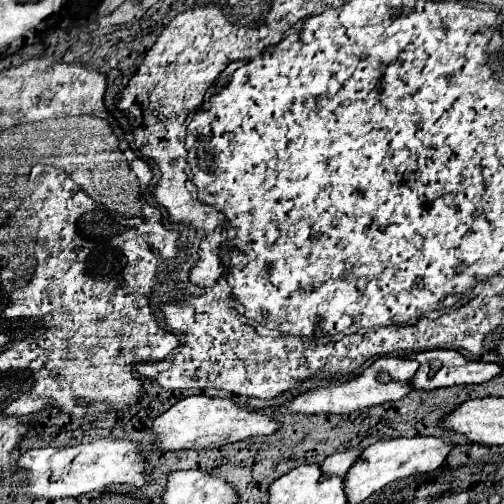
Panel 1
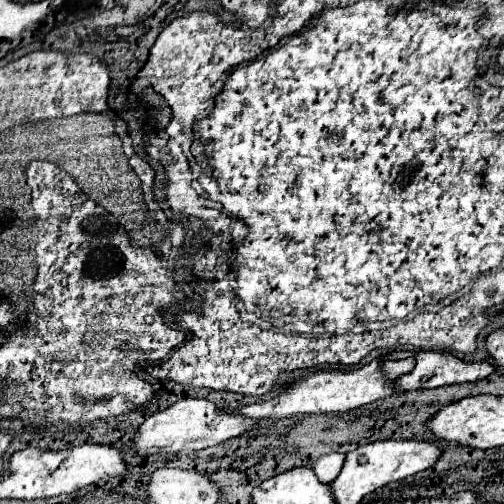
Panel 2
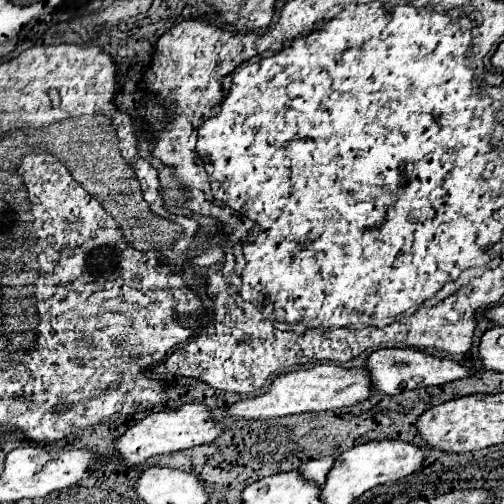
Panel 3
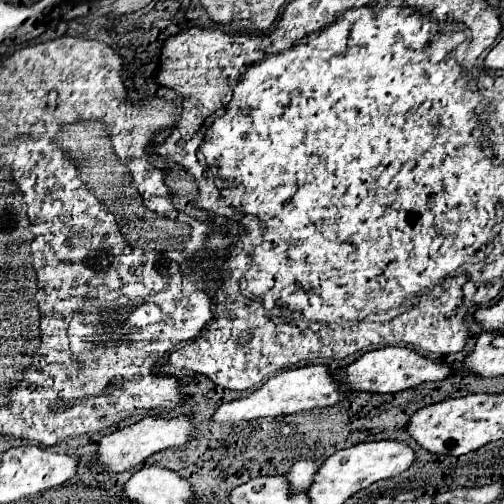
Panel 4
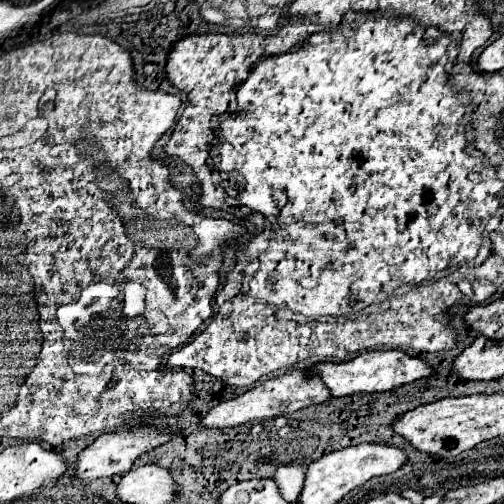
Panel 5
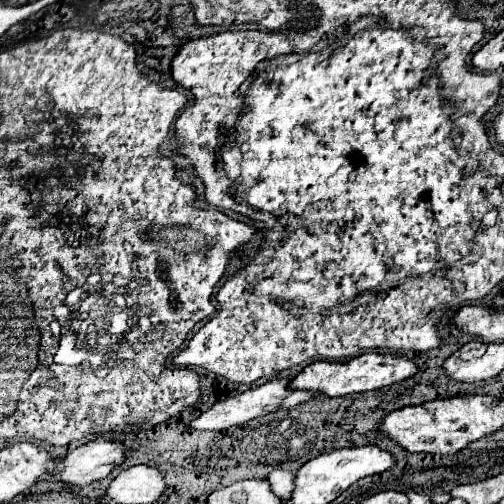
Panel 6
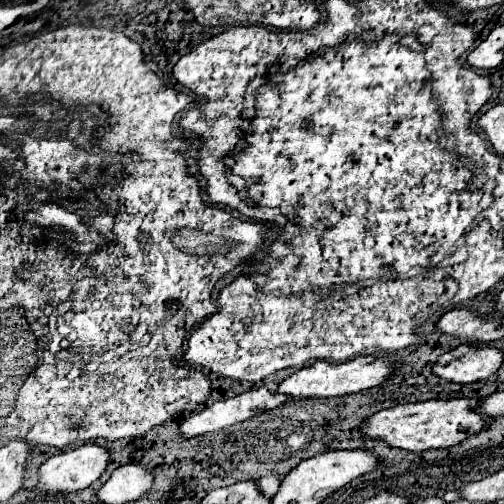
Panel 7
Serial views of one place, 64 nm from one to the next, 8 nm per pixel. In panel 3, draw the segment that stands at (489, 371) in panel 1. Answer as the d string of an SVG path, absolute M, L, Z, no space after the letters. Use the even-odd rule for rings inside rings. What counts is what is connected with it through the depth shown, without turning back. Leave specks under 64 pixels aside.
M406 348L376 350L368 358L368 368L372 368L372 380L376 380L376 388L380 388L380 392L384 394L398 394L404 390L414 390L418 386L440 386L446 382L472 376L472 368L462 366L450 358L436 358L420 350L406 350Z

